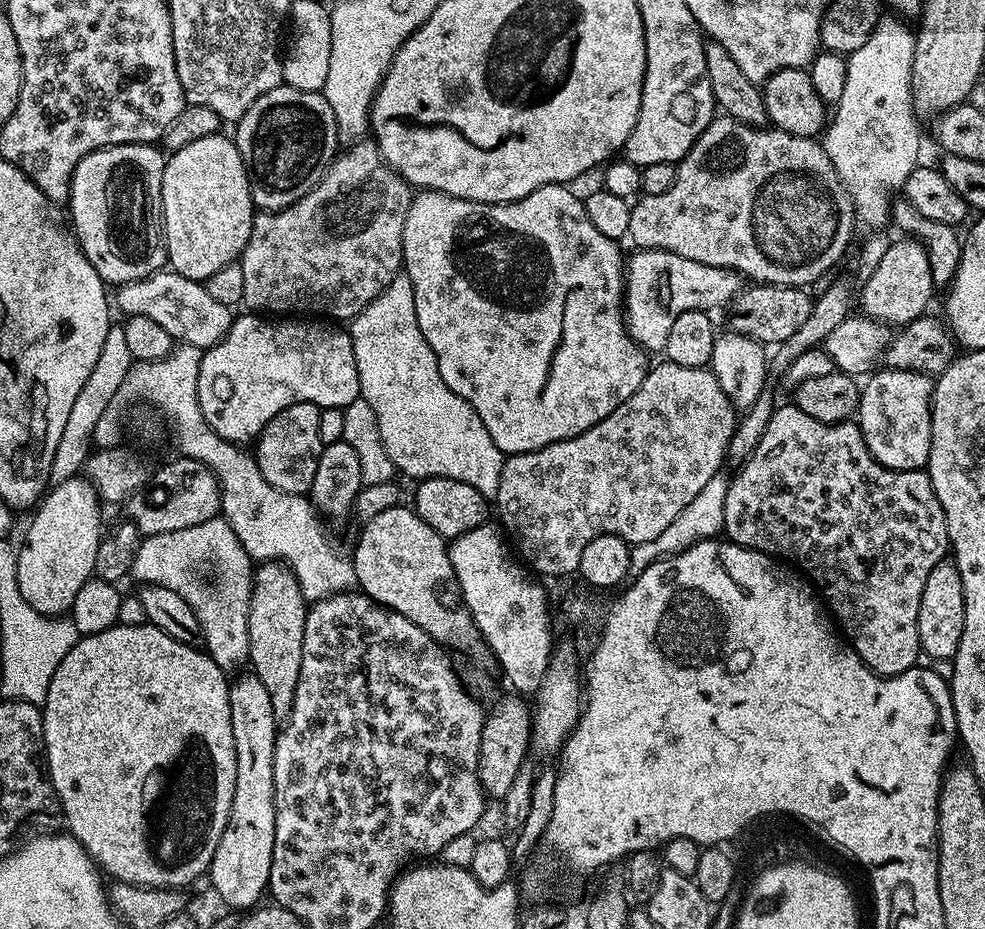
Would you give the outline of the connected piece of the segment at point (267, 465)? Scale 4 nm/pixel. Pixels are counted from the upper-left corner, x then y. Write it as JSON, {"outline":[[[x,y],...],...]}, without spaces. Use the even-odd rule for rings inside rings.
{"outline":[[[299,400],[296,404],[286,406],[260,431],[254,441],[254,455],[258,470],[270,486],[286,494],[302,496],[311,493],[314,473],[318,471],[318,458],[325,444],[318,435],[318,414],[321,405],[310,400]]]}

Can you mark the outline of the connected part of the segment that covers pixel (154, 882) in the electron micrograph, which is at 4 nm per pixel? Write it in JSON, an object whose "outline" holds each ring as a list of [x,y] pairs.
{"outline":[[[116,623],[113,628],[107,628],[98,634],[81,636],[80,641],[74,646],[74,650],[70,650],[70,654],[66,654],[66,658],[62,658],[62,666],[58,666],[58,670],[54,670],[54,678],[50,682],[50,690],[46,694],[46,702],[42,705],[44,714],[44,755],[48,766],[48,777],[51,778],[52,785],[56,791],[56,797],[60,800],[60,811],[62,813],[63,823],[68,823],[67,831],[87,850],[89,856],[96,861],[97,865],[99,865],[109,877],[111,877],[110,875],[113,876],[111,878],[113,881],[121,884],[138,884],[141,888],[179,888],[184,890],[187,889],[187,884],[194,883],[203,872],[205,875],[205,873],[211,869],[214,850],[218,850],[218,842],[222,839],[222,830],[226,830],[228,819],[230,818],[230,810],[234,802],[236,751],[234,750],[234,730],[230,722],[229,687],[229,677],[208,657],[207,651],[190,644],[178,642],[174,638],[170,638],[170,634],[158,630],[149,623],[143,624],[142,626],[126,626],[125,624]]]}

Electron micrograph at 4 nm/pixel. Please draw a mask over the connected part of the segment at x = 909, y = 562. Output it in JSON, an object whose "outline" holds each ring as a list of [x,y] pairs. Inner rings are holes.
{"outline":[[[788,402],[785,408],[777,407],[773,411],[770,422],[766,422],[766,430],[762,434],[758,446],[754,446],[748,459],[743,461],[739,468],[740,473],[729,479],[726,490],[726,518],[724,519],[723,535],[734,544],[741,544],[743,548],[752,548],[755,552],[761,552],[780,562],[787,562],[799,569],[818,589],[819,595],[822,597],[827,611],[834,617],[839,631],[843,633],[852,649],[860,655],[862,662],[871,672],[877,672],[880,676],[897,676],[906,670],[917,667],[919,660],[916,659],[921,659],[922,656],[920,639],[918,638],[918,606],[922,598],[922,590],[926,590],[926,578],[930,578],[930,570],[934,570],[934,566],[938,566],[940,561],[945,559],[950,552],[946,518],[942,514],[938,494],[934,494],[934,486],[930,482],[927,471],[899,472],[893,468],[882,466],[870,454],[864,436],[860,433],[859,423],[827,424],[826,422],[818,422],[792,402]]]}

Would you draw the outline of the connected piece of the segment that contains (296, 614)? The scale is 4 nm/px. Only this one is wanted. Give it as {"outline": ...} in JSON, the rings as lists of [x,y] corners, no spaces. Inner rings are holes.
{"outline":[[[265,561],[253,573],[248,629],[250,630],[249,665],[267,692],[278,722],[292,712],[298,671],[301,670],[302,640],[305,637],[307,607],[298,580],[287,564]]]}

